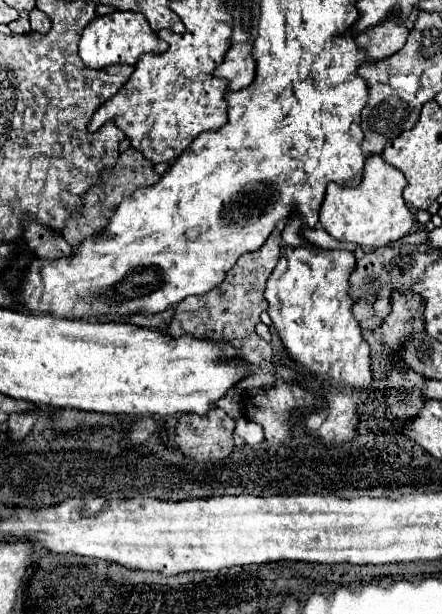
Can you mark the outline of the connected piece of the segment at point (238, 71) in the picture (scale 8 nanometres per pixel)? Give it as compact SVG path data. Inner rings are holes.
M252 43L232 45L222 65L218 65L214 71L216 77L228 81L230 91L240 91L248 87L254 81L254 73L256 73L256 61L252 57Z

